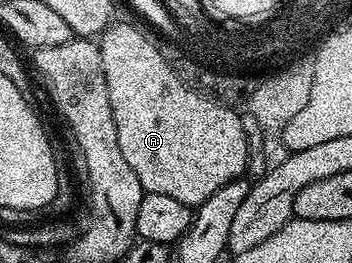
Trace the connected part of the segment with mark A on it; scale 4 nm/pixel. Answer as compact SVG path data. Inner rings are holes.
M113 23L99 34L98 44L102 55L102 71L106 75L106 91L110 95L110 111L114 115L114 127L118 127L118 147L122 147L122 156L126 158L126 163L134 170L134 175L138 175L138 183L142 183L145 193L157 193L158 195L170 195L170 199L178 199L178 203L189 207L198 207L214 191L218 191L226 183L243 178L244 168L248 165L248 151L250 151L249 134L244 125L244 117L239 112L231 110L227 105L220 105L210 97L203 97L192 87L185 78L172 69L171 63L163 58L161 46L147 32L136 31L137 26L119 25Z

